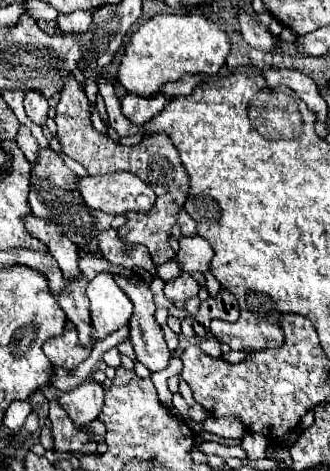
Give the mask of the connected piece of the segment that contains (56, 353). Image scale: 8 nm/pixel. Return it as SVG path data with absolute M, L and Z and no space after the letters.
M70 329L70 331L64 331L60 337L54 337L48 343L44 343L44 353L52 361L54 367L72 371L76 365L80 365L84 359L90 357L94 343L96 341L92 339L92 343L80 345L78 331Z

